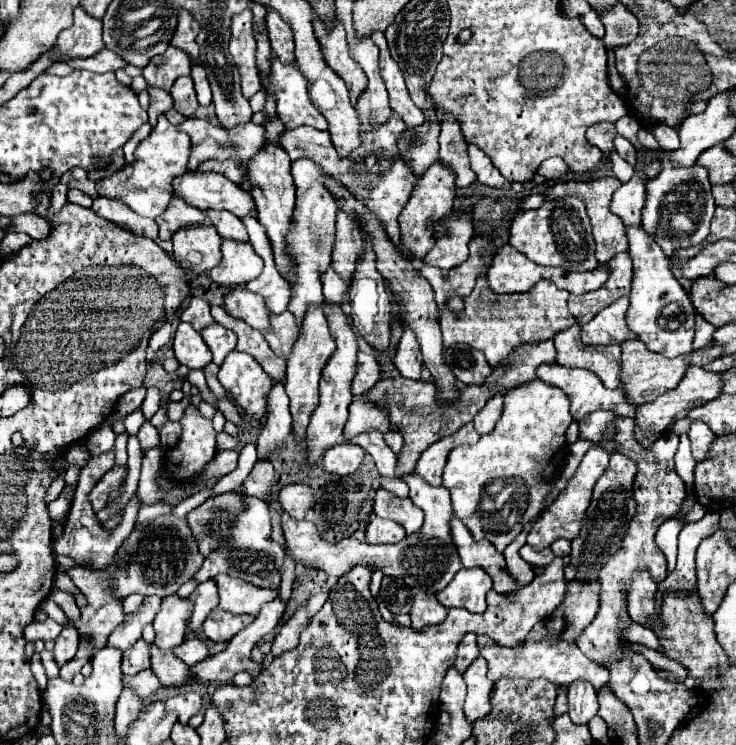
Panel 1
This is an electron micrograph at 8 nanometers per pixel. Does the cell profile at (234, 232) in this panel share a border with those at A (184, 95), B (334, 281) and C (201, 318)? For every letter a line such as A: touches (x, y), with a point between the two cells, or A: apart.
A: apart
B: apart
C: apart

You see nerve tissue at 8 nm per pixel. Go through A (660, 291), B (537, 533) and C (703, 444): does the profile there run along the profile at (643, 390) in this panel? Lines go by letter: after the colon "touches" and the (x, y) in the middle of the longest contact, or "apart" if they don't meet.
A: touches (661, 353)
B: apart
C: apart

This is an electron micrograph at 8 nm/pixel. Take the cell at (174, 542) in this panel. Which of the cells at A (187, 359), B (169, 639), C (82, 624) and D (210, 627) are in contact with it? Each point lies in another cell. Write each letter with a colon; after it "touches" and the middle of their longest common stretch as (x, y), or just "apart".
A: apart
B: touches (169, 595)
C: touches (113, 586)
D: apart

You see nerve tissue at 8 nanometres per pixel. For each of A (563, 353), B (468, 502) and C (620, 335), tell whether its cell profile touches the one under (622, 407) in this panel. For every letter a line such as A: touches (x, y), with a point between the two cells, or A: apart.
A: touches (590, 372)
B: touches (561, 391)
C: apart

